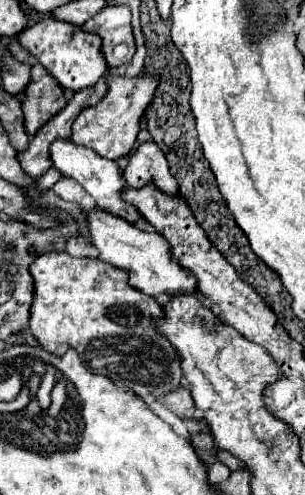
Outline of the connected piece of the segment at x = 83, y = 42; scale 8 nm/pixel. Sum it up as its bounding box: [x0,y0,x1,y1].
[17,18,107,92]

